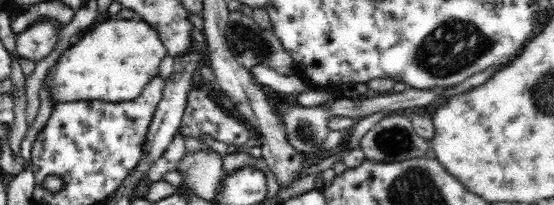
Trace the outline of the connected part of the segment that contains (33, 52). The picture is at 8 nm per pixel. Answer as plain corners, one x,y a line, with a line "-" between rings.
41,21
34,24
27,30
16,35
16,54
22,59
26,58
31,62
39,62
46,56
49,56
57,40
59,40
60,33
55,29
51,21

